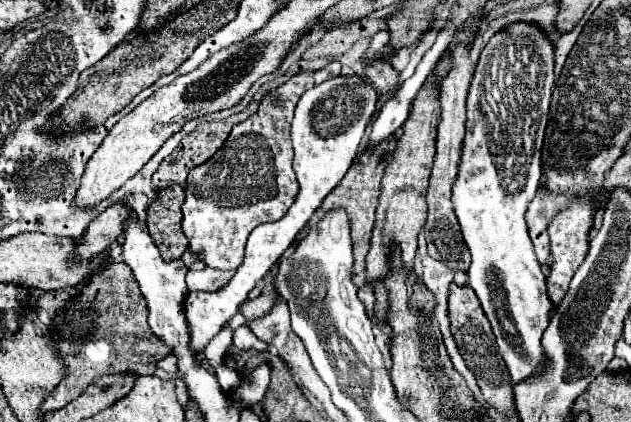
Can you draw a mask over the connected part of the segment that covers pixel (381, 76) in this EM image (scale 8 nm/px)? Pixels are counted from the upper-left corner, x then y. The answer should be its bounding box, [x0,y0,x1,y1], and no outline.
[365,59,399,93]

